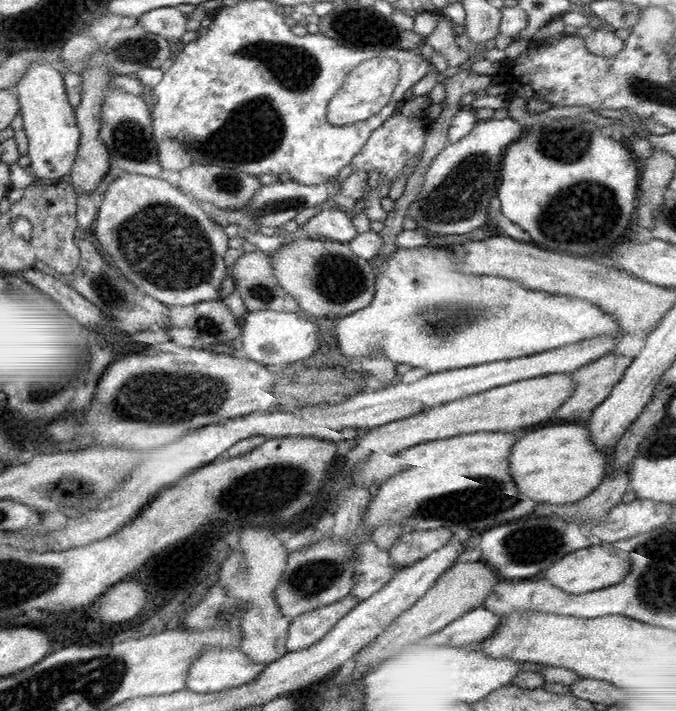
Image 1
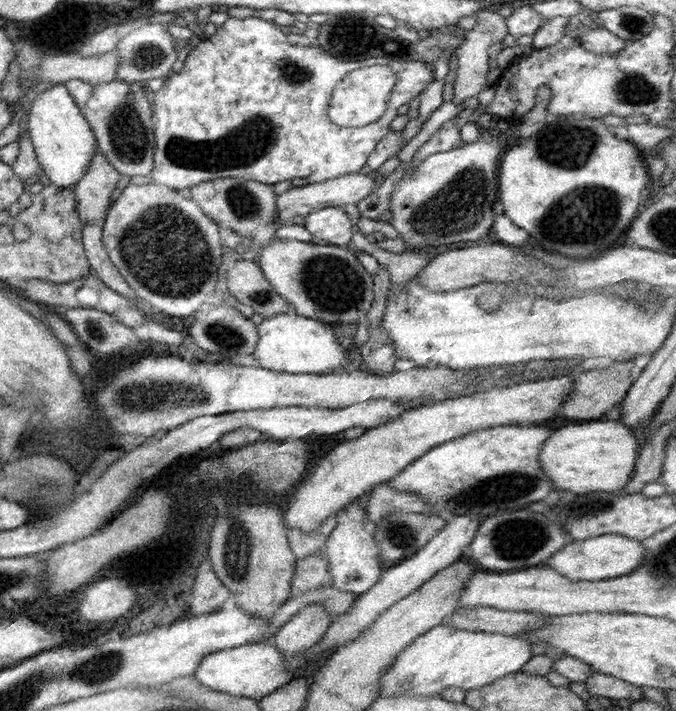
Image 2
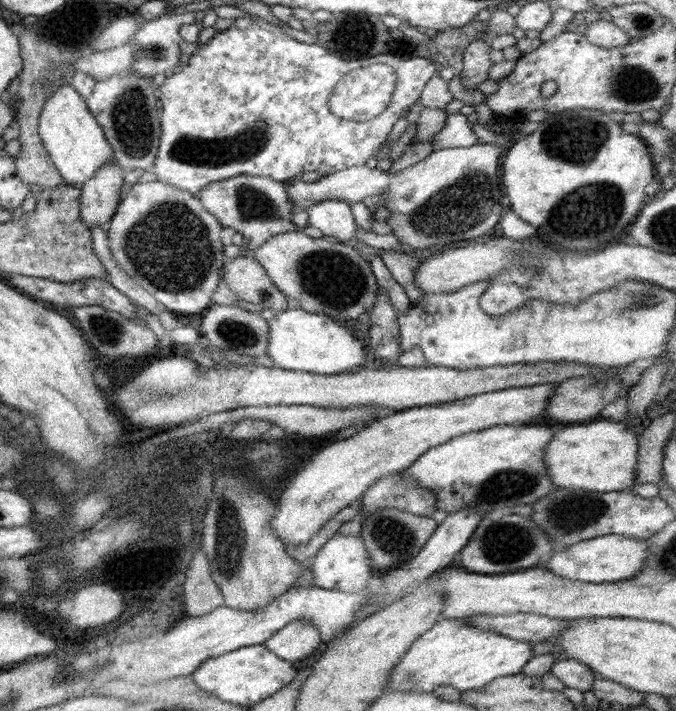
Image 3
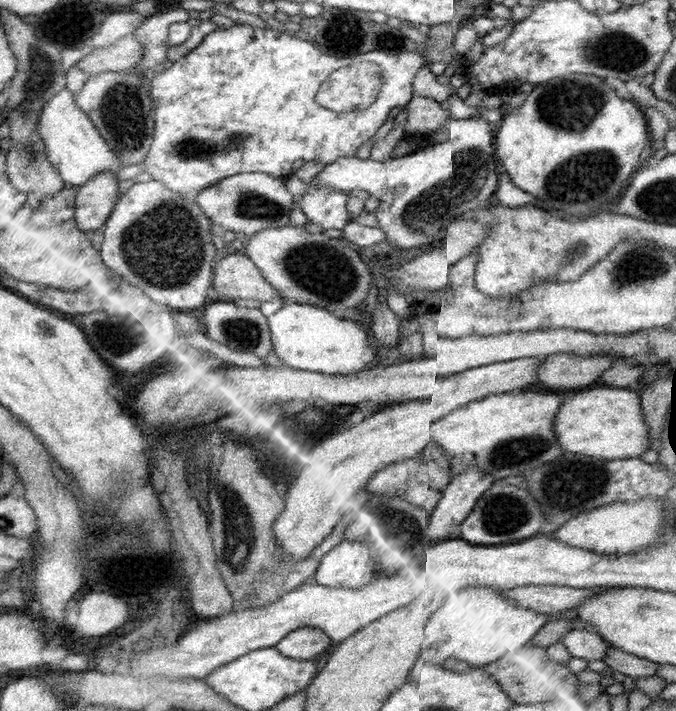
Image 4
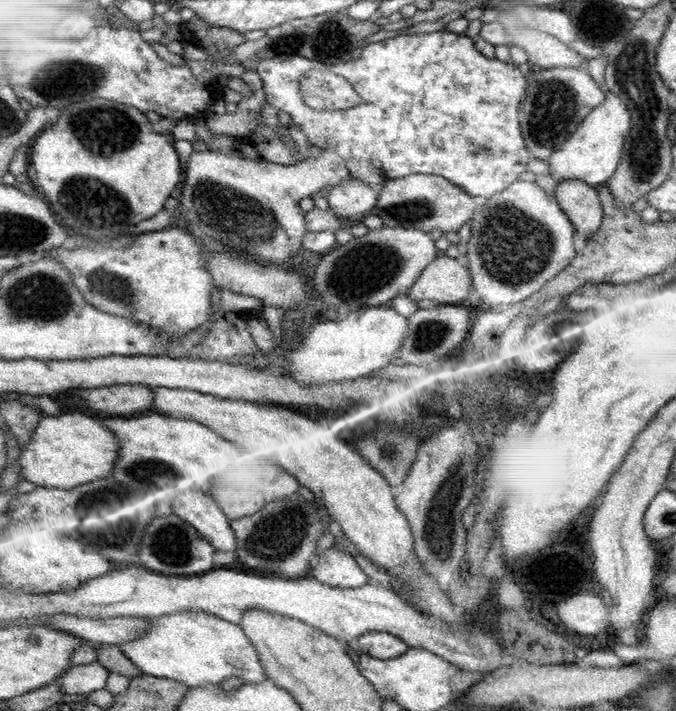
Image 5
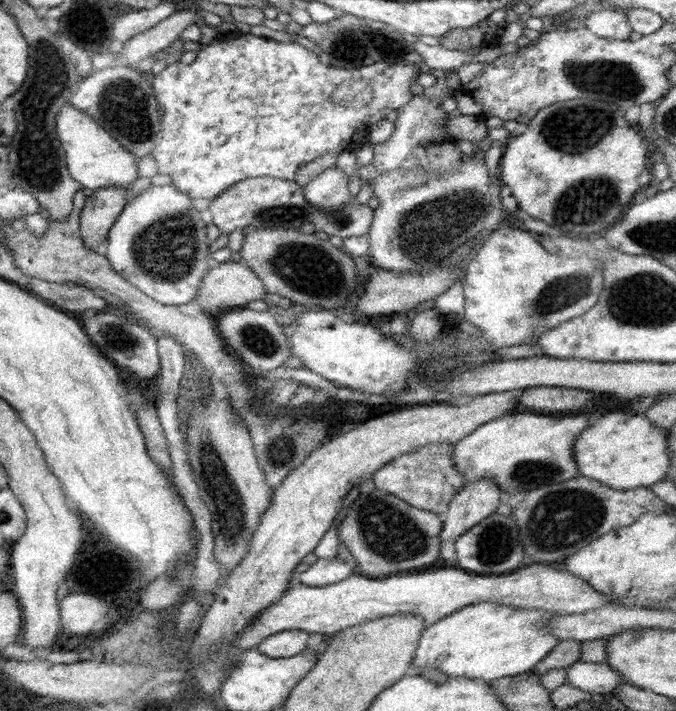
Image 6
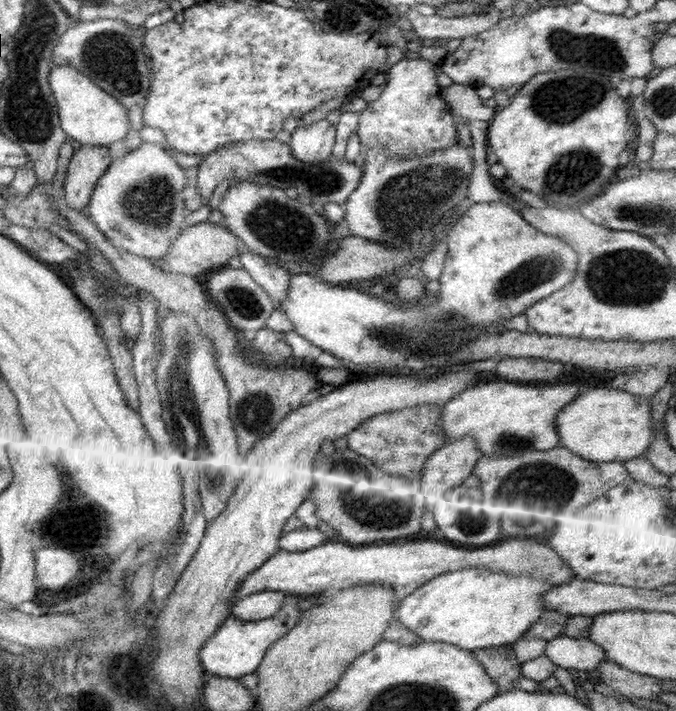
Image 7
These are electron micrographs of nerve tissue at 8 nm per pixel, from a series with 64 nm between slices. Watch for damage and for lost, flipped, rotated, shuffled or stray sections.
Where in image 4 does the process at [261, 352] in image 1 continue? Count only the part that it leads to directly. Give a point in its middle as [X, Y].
[304, 338]

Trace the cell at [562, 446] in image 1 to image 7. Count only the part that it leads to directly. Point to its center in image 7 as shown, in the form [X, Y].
[603, 425]

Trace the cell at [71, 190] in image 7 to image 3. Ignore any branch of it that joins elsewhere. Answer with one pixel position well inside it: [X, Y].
[99, 197]

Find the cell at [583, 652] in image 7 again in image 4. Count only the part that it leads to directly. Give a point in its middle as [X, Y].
[585, 645]

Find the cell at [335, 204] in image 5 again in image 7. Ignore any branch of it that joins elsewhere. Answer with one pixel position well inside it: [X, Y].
[313, 144]

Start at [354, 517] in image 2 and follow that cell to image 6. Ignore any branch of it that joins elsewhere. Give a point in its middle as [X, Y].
[325, 572]

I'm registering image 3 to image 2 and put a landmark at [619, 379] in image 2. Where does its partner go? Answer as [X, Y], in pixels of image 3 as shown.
[613, 382]

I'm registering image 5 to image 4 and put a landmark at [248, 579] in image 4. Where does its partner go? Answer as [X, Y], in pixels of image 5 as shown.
[430, 579]

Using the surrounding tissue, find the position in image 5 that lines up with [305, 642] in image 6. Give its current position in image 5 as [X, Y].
[364, 644]

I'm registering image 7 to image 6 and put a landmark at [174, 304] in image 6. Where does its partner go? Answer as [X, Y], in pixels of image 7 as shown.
[156, 259]

